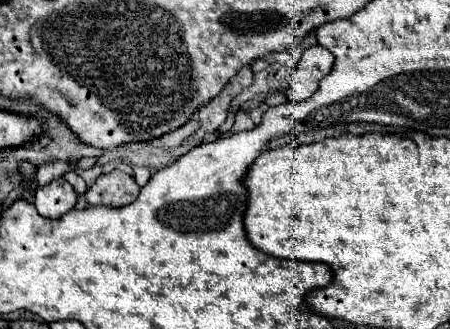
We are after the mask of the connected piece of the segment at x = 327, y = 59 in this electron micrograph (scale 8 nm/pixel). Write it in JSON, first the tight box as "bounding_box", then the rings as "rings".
{"bounding_box":[287,45,335,101],"rings":[[[321,45],[307,47],[303,51],[301,63],[297,67],[295,79],[293,79],[291,87],[287,89],[287,97],[291,101],[305,101],[305,99],[309,99],[317,91],[319,81],[331,71],[333,63],[335,63],[333,53],[327,51],[325,47],[321,47]]]}

